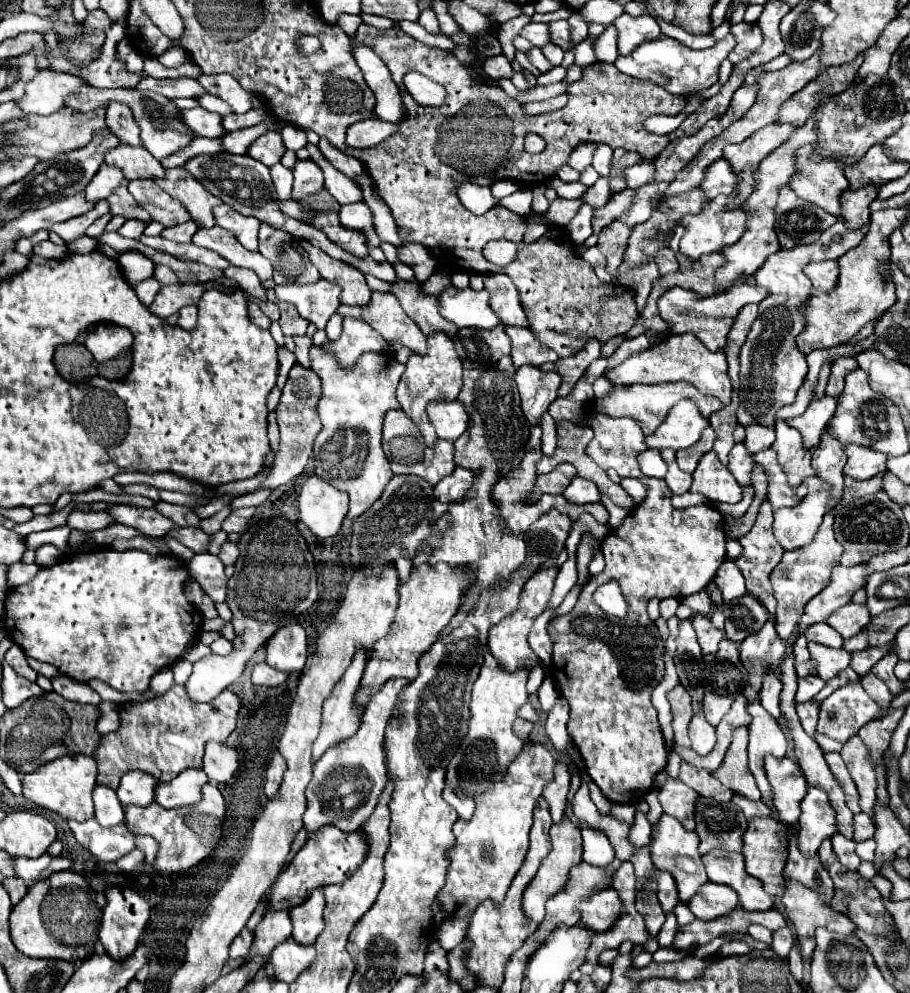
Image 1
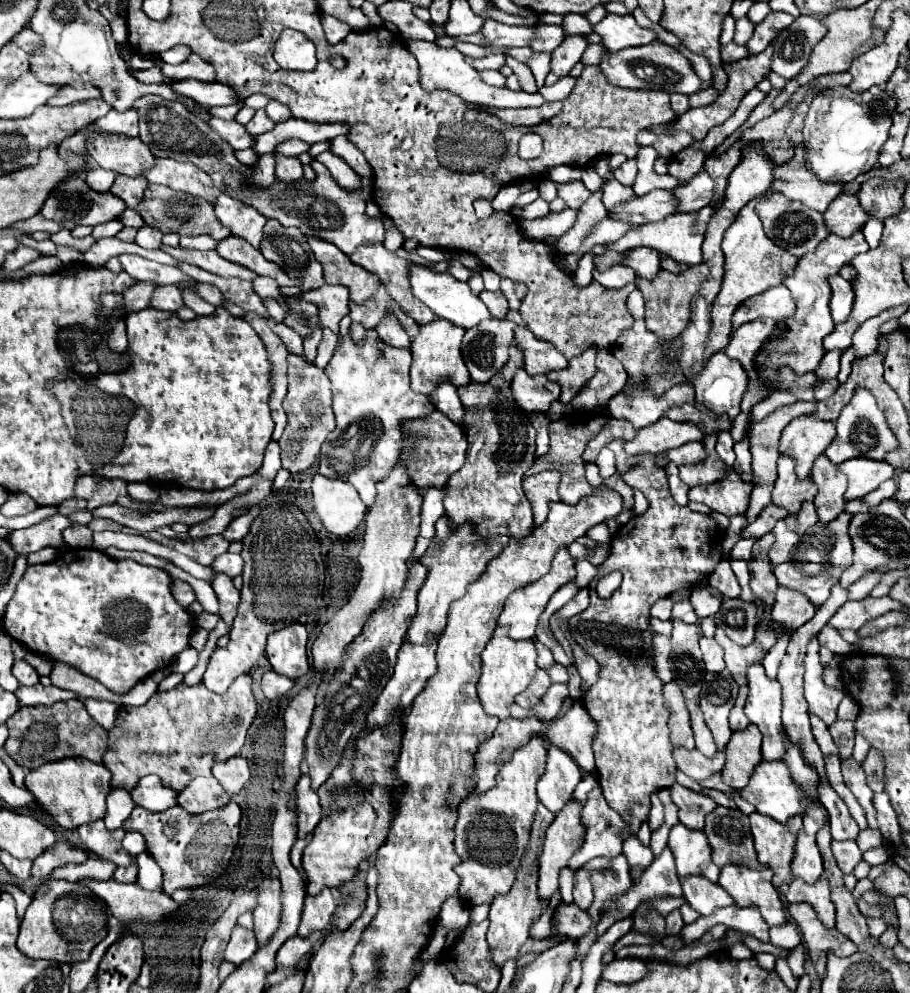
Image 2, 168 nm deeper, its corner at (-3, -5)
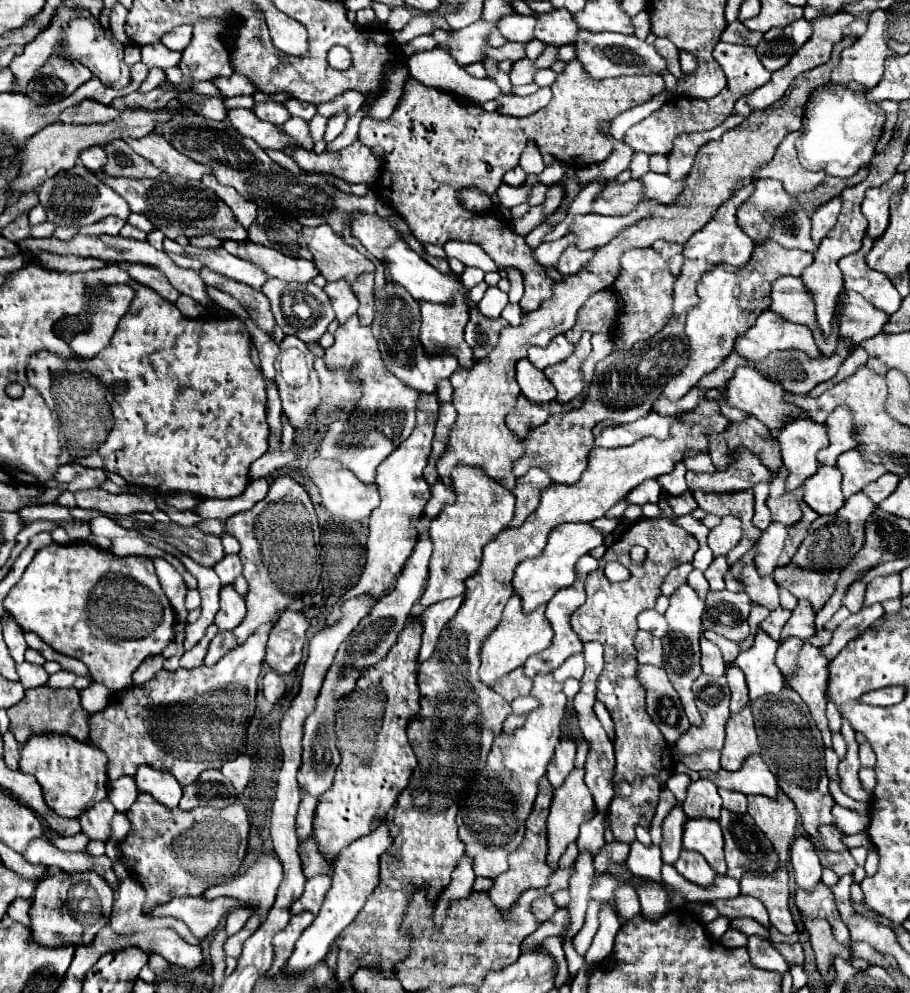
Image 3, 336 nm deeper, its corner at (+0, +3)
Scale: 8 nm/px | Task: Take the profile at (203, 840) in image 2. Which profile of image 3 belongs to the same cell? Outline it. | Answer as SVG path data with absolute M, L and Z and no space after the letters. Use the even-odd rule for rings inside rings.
M140 793L126 815L132 829L118 849L122 863L132 869L138 883L146 889L144 909L160 901L170 901L172 897L202 895L206 887L228 883L244 859L250 825L240 803L224 809L196 807L182 811L180 807L166 809L150 795Z

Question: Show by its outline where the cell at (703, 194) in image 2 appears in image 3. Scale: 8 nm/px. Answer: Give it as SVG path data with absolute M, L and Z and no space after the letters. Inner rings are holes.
M646 173L642 179L644 193L648 193L648 199L656 199L664 205L670 205L678 199L678 195L684 191L682 181L672 181L668 175L658 173Z

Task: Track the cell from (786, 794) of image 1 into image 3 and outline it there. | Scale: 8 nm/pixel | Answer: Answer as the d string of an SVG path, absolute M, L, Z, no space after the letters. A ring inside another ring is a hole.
M750 755L744 761L742 769L738 769L736 773L728 773L724 769L720 769L718 773L700 771L700 777L706 777L714 785L720 785L724 789L738 791L744 795L764 795L764 797L776 799L780 791L776 777L770 773L768 765L760 755Z

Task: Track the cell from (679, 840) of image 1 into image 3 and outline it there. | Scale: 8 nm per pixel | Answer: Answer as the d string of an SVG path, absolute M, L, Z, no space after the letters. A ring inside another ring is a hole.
M688 819L686 821L682 847L686 851L700 853L718 875L726 873L722 845L724 841L722 841L718 821L714 819Z

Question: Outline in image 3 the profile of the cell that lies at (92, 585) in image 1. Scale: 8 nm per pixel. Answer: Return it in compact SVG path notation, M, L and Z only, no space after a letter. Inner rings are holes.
M86 541L70 545L52 543L40 549L26 567L20 583L6 595L4 609L16 619L22 631L32 631L58 653L80 659L88 667L92 679L112 691L130 689L132 673L138 665L146 657L162 653L164 647L174 641L176 613L160 587L152 559L116 557Z

